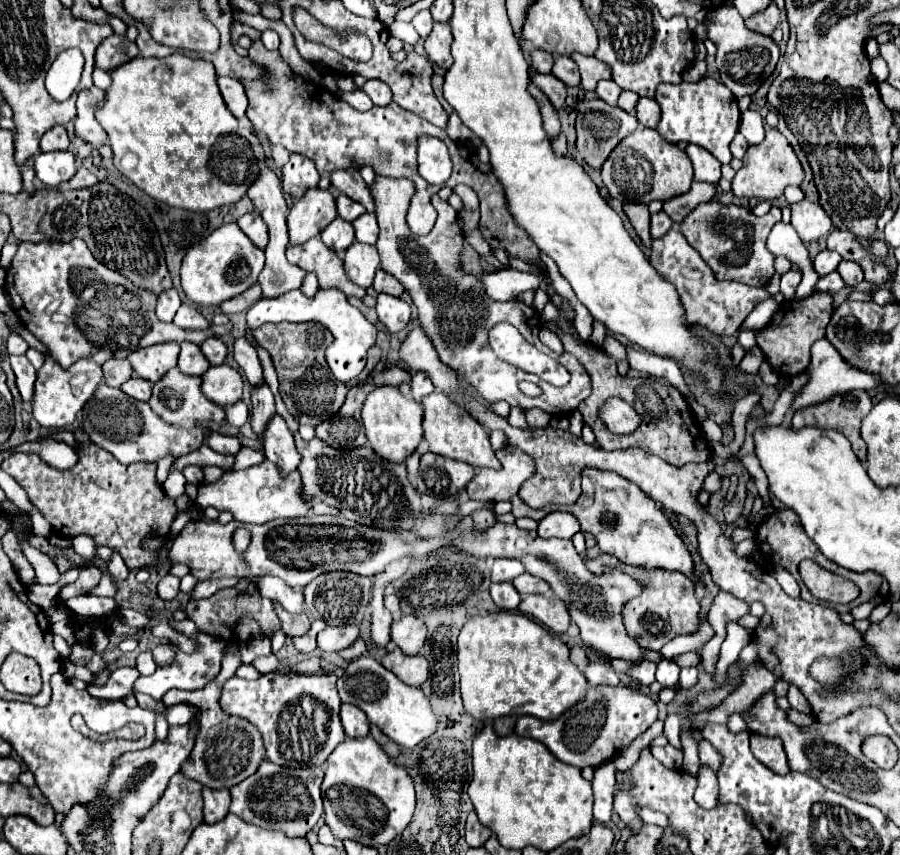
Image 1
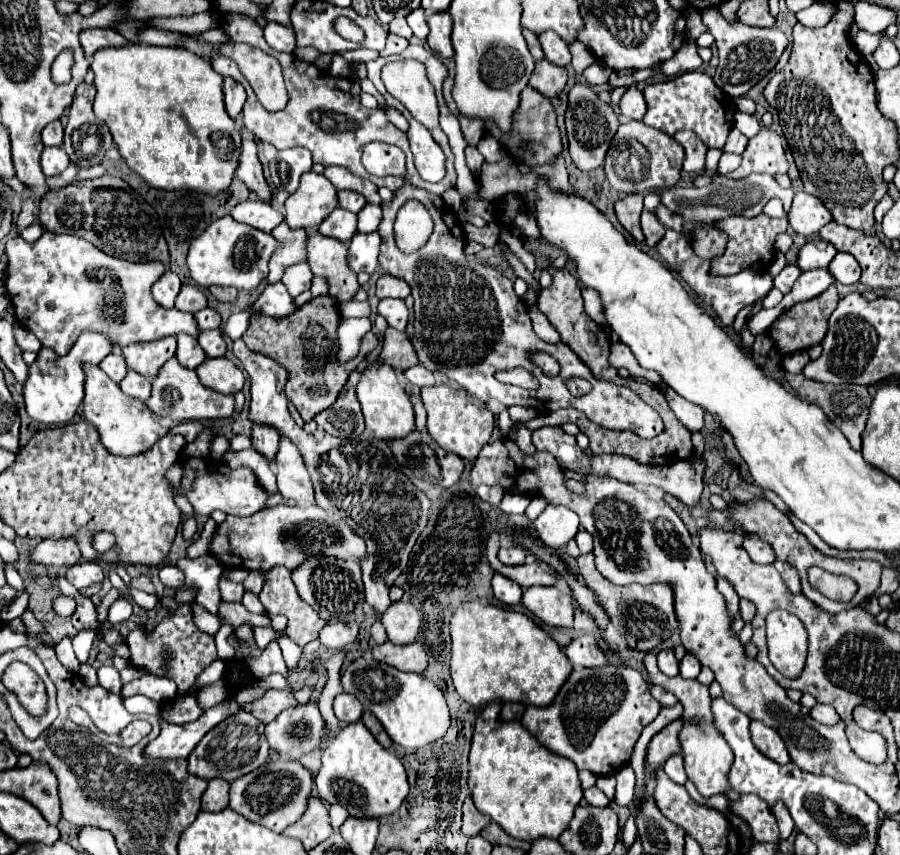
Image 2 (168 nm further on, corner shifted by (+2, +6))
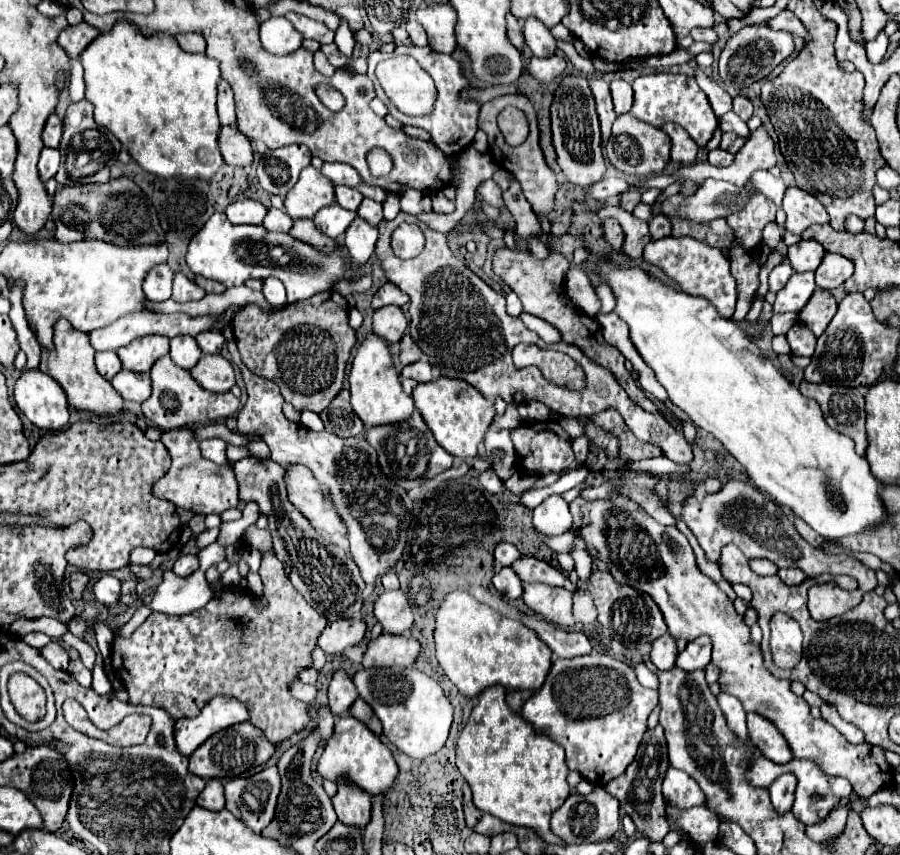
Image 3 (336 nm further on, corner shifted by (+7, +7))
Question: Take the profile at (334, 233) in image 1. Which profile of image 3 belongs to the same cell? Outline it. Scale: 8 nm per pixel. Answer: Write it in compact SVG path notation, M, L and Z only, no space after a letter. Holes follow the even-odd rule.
M332 203L316 213L314 223L316 223L316 229L320 229L324 235L328 235L332 239L340 239L354 219L356 219L354 211L340 209L340 205Z

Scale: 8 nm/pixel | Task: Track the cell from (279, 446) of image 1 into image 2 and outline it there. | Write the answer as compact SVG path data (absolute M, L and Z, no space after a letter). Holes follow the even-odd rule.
M281 438L279 452L273 460L273 472L277 474L279 492L283 498L293 500L295 504L315 504L315 490L309 472L299 450L287 438Z

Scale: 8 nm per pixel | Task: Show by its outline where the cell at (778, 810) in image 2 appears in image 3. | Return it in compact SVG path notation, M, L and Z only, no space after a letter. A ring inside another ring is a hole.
M782 775L768 787L768 793L770 793L776 813L782 815L792 809L794 789L796 789L796 777L792 777L792 775Z

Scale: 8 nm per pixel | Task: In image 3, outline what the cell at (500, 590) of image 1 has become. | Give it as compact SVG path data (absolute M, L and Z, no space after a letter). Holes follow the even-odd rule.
M502 567L494 577L492 583L500 595L506 599L518 599L522 595L522 581L516 577L516 573L510 567Z

